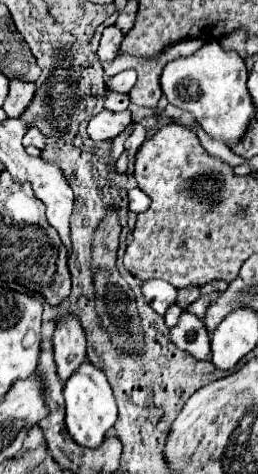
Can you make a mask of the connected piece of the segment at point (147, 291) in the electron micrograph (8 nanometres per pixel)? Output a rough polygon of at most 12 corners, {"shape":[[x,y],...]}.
{"shape":[[165,281],[141,287],[147,303],[165,315],[177,301],[177,289]]}

